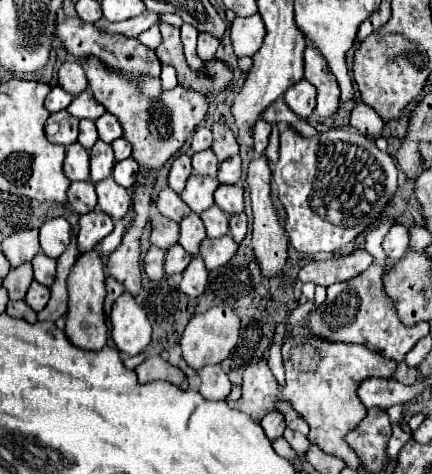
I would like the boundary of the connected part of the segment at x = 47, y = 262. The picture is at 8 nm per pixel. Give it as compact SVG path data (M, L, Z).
M39 252L33 260L33 272L35 272L35 280L43 286L51 286L55 276L57 276L57 260L45 256L43 252Z

